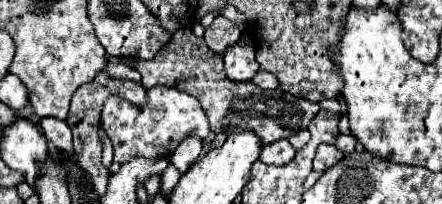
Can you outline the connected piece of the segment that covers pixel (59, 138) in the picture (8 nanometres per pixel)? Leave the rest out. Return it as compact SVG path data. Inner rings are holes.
M47 117L47 119L41 119L41 129L43 129L43 135L47 137L47 141L53 143L63 155L73 153L71 129L65 121L55 121L53 117Z

